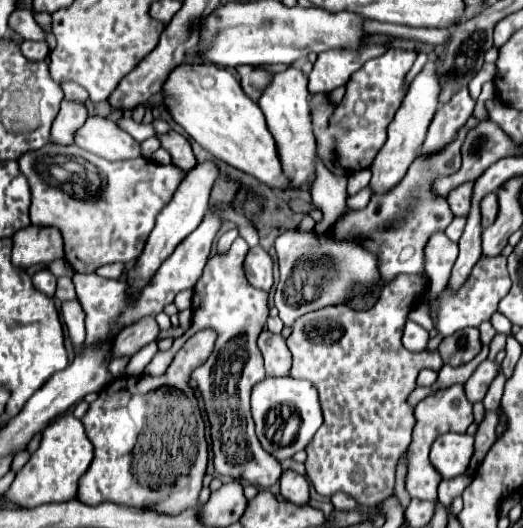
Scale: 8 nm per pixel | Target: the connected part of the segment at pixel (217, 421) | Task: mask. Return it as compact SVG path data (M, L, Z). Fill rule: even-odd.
M237 237L229 251L215 255L207 261L201 281L195 285L193 295L193 323L191 327L175 339L169 351L159 351L153 361L145 367L145 373L163 373L173 361L175 353L183 347L187 337L195 335L201 329L213 329L217 333L215 349L209 359L193 371L193 379L199 383L199 391L205 399L205 411L211 425L211 441L213 441L213 465L221 477L233 477L247 481L259 489L269 489L281 477L279 461L261 449L261 443L255 435L255 425L249 409L249 395L257 381L263 381L263 357L257 347L257 337L263 331L263 325L269 317L267 293L249 285L243 261L249 251L249 245L243 237Z

